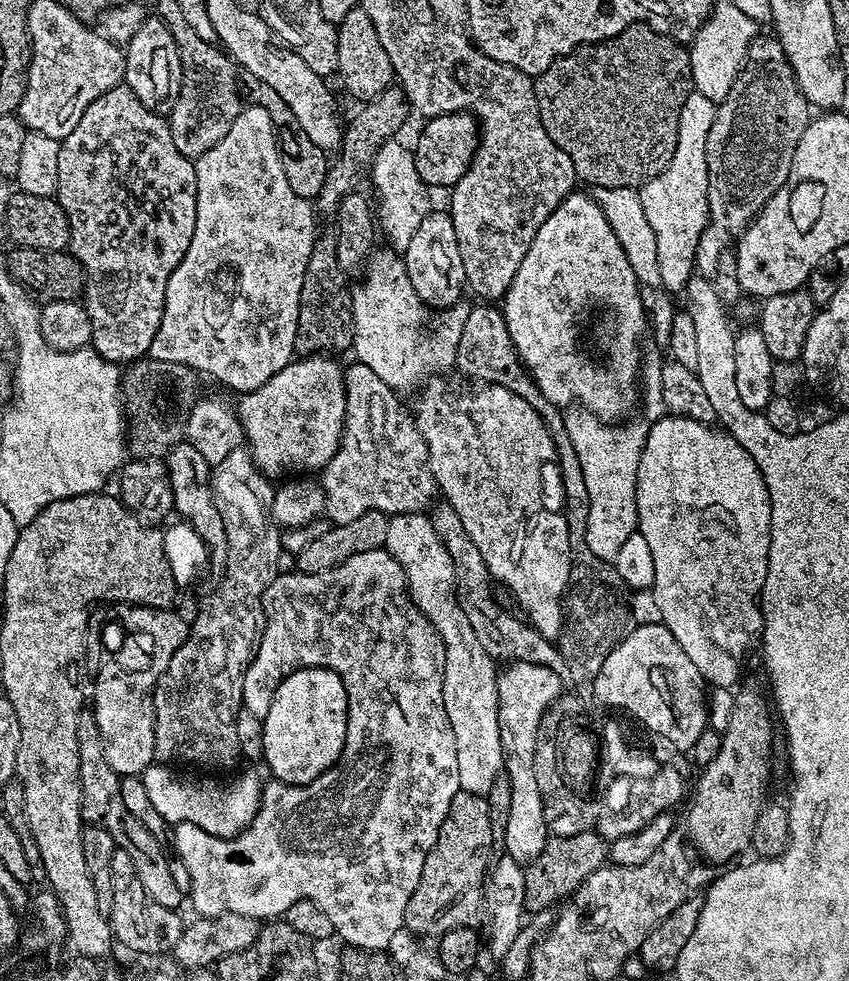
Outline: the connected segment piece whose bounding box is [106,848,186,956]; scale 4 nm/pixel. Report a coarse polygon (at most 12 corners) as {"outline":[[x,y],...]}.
{"outline":[[117,848],[114,906],[117,945],[148,956],[171,953],[185,917],[158,906]]}

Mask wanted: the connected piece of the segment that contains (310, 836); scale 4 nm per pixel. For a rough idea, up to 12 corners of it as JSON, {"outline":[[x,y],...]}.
{"outline":[[385,547],[277,574],[242,682],[342,678],[314,782],[171,843],[200,916],[387,949],[460,792],[446,646]]}

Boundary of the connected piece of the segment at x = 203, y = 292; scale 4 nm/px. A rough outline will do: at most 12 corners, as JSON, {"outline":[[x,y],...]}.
{"outline":[[247,108],[196,166],[148,356],[252,392],[292,363],[314,208]]}

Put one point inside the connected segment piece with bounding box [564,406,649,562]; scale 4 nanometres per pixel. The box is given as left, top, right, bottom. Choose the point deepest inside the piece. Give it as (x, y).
(609, 454)

